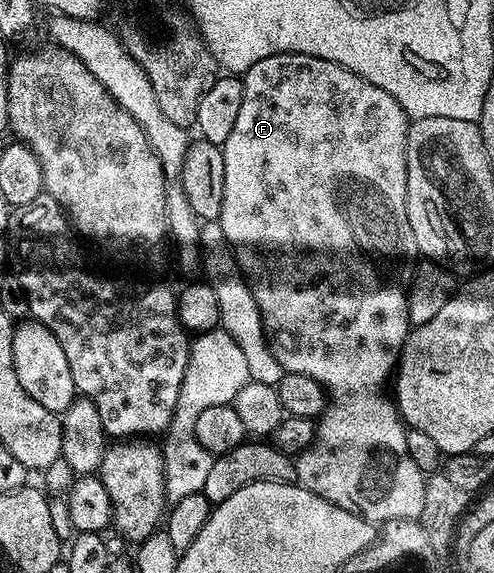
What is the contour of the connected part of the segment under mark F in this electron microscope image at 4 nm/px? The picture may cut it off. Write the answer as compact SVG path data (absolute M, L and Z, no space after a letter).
M280 52L274 56L263 58L259 62L255 62L255 66L251 66L243 74L243 106L239 106L239 118L235 118L235 127L232 128L227 142L223 145L225 153L225 177L223 178L223 210L221 211L221 219L219 221L225 240L229 243L230 249L237 261L238 269L242 276L249 284L251 294L255 298L255 302L261 311L261 321L265 327L265 335L269 338L269 346L272 348L275 358L279 361L282 368L286 372L294 372L295 374L303 374L307 378L315 378L317 382L326 386L330 391L337 392L339 402L333 403L325 410L320 417L319 427L317 430L317 439L307 451L296 457L297 466L296 483L300 484L311 494L315 494L319 498L323 498L327 502L331 502L335 506L339 506L343 510L347 510L356 516L362 516L364 520L368 520L374 526L386 524L391 518L407 518L408 520L418 519L423 510L424 488L427 479L426 473L419 470L419 466L415 466L415 462L411 462L411 454L407 454L407 431L406 425L403 423L400 415L395 409L394 403L384 400L381 397L381 382L388 376L390 377L391 369L397 362L401 353L401 347L405 345L405 339L409 336L411 325L409 322L409 306L407 294L404 285L401 286L401 271L405 268L405 259L409 256L409 248L411 252L411 237L409 234L409 223L407 222L407 210L405 209L405 198L407 196L405 174L405 136L409 133L410 117L406 116L405 111L399 106L399 102L395 102L395 98L391 98L391 94L387 94L387 90L379 90L379 86L375 86L371 82L367 82L358 74L347 70L343 66L339 66L335 62L327 62L323 58L315 58L307 54L295 54L294 52Z

